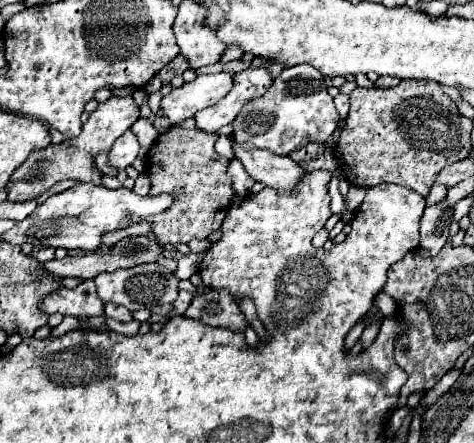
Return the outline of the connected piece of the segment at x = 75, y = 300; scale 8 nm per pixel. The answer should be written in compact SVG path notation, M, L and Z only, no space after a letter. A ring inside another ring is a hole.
M93 279L83 281L75 289L61 287L59 291L45 297L41 303L41 309L45 313L61 313L61 315L73 315L73 317L95 317L103 315L103 301L95 293Z

